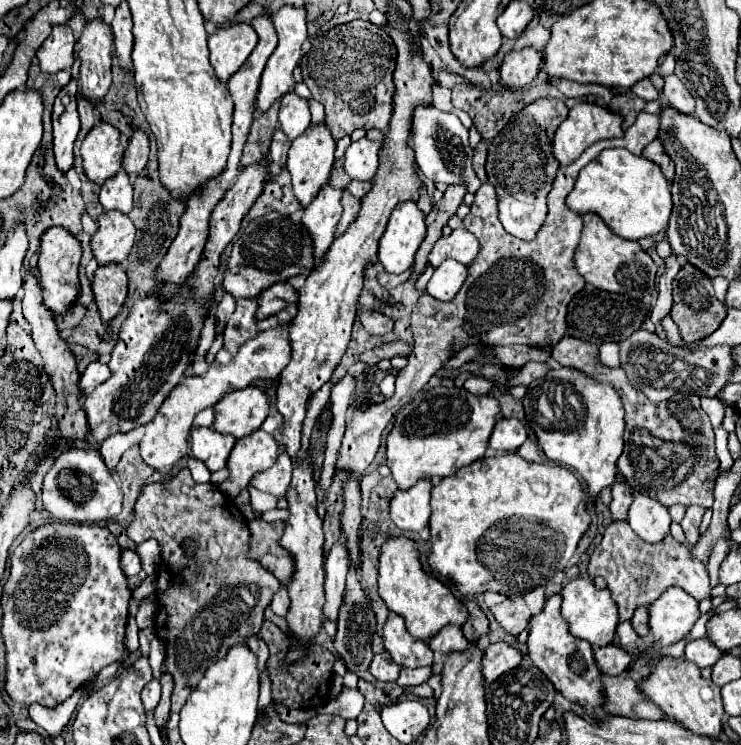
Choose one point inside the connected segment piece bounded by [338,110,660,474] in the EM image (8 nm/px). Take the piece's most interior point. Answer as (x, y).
(516, 292)

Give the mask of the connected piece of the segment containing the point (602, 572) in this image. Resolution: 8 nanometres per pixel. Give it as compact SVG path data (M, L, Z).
M627 521L613 522L606 528L602 542L590 554L588 574L592 578L602 576L608 582L612 598L618 604L620 622L632 618L636 608L652 604L652 600L656 600L656 596L670 586L680 586L698 602L710 598L706 566L692 556L690 546L674 540L670 534L656 544L644 542L634 534Z

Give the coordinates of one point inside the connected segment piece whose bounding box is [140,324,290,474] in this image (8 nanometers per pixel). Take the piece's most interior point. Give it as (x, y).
(166, 440)

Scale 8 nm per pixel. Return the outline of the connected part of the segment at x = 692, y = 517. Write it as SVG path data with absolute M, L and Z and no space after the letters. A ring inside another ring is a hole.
M688 506L686 514L684 514L682 522L680 522L680 526L684 528L684 534L686 534L686 542L692 544L692 546L700 538L698 528L700 528L700 522L702 522L702 514L704 514L704 508L700 508L700 506Z

